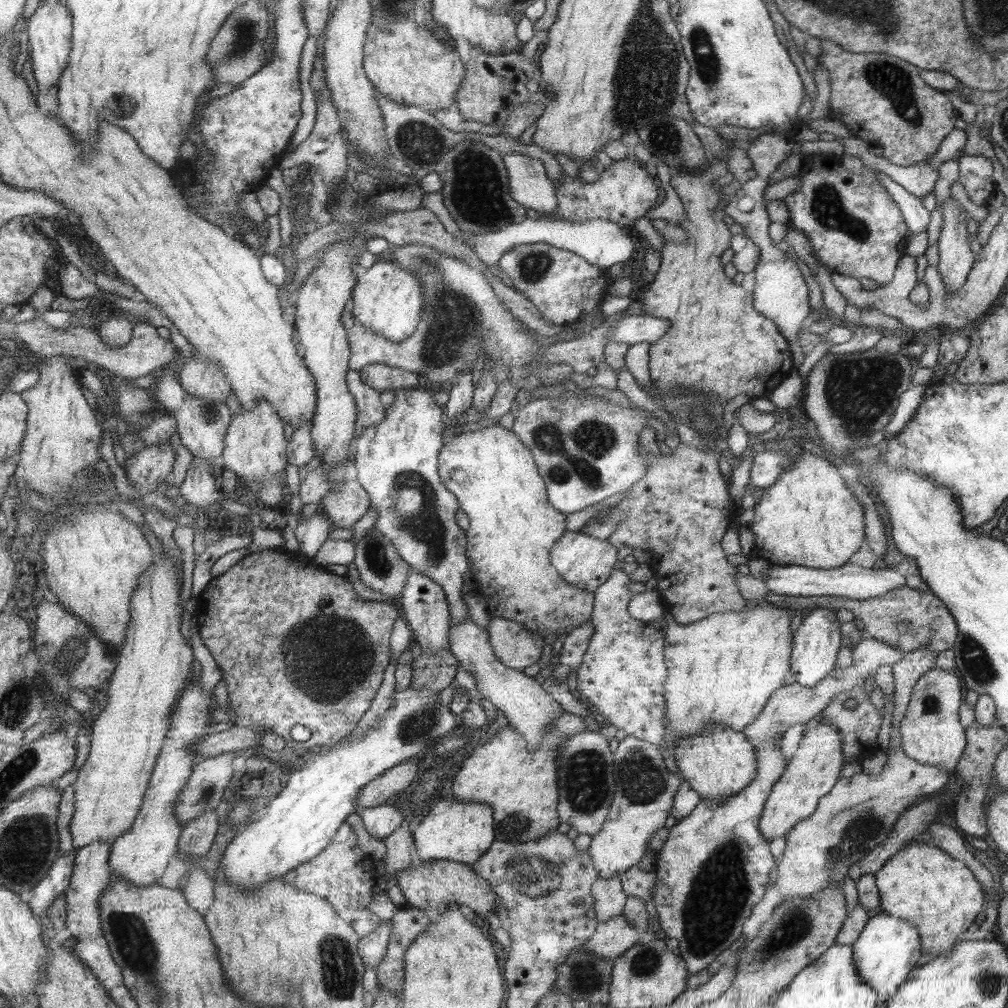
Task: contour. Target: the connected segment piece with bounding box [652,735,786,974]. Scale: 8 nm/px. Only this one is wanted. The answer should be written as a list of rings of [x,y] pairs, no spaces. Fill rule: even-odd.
[[[777,735],[772,742],[753,746],[755,764],[758,766],[755,767],[755,779],[747,787],[723,801],[707,802],[707,799],[700,799],[688,816],[668,830],[663,847],[655,853],[657,863],[653,867],[656,877],[652,903],[661,930],[667,939],[677,940],[679,956],[686,962],[687,972],[691,974],[704,970],[720,952],[737,940],[741,934],[741,924],[751,914],[754,904],[762,899],[763,892],[766,892],[769,870],[776,862],[769,852],[769,844],[759,832],[758,821],[771,787],[786,768],[779,740],[780,735]]]

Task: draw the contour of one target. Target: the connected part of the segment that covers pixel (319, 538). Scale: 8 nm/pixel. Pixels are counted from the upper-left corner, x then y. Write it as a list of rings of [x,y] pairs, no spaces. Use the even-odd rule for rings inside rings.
[[[321,510],[311,515],[310,518],[300,517],[298,525],[293,530],[300,545],[299,554],[313,558],[331,529],[331,522]]]

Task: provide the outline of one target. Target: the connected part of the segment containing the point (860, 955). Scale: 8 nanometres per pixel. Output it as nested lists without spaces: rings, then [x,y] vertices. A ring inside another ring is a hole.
[[[885,912],[869,918],[851,945],[855,958],[855,971],[859,979],[879,995],[879,1004],[883,1006],[889,997],[906,982],[907,975],[919,958],[919,934],[913,925]]]

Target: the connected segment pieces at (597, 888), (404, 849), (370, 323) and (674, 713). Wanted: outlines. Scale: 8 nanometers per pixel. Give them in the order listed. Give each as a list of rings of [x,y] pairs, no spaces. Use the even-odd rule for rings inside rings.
[[[615,873],[607,879],[597,879],[591,887],[594,898],[595,919],[598,923],[607,921],[611,917],[621,914],[626,906],[626,893],[622,890],[620,875]]]
[[[404,818],[403,823],[397,830],[393,830],[394,834],[385,836],[382,842],[386,846],[386,853],[383,858],[385,863],[385,874],[389,874],[395,878],[395,871],[405,869],[411,865],[411,858],[409,854],[409,843],[411,843],[412,836],[407,833],[409,824]]]
[[[388,260],[375,262],[371,268],[365,270],[354,268],[354,274],[356,284],[350,296],[353,320],[371,328],[377,336],[384,337],[395,344],[412,336],[423,310],[420,280],[408,270],[402,270]]]
[[[757,602],[743,607],[741,611],[715,613],[686,625],[677,624],[667,616],[667,628],[664,629],[666,648],[663,648],[668,674],[663,686],[667,724],[663,736],[670,753],[676,740],[701,733],[705,725],[725,724],[741,733],[743,728],[758,719],[770,697],[785,684],[790,670],[791,615],[787,607],[777,609],[775,604]]]

